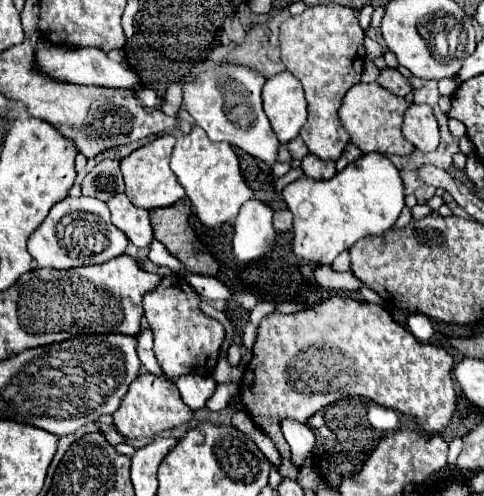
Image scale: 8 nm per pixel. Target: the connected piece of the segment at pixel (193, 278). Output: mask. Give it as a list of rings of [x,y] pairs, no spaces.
[[[186,275],[186,281],[194,287],[194,291],[208,299],[208,301],[216,301],[216,299],[226,299],[226,285],[222,285],[216,277],[204,277],[204,275]]]

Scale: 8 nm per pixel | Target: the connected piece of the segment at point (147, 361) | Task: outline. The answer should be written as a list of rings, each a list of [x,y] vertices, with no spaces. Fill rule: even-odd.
[[[144,329],[138,335],[138,357],[140,357],[140,361],[142,361],[142,365],[146,367],[148,373],[154,373],[154,375],[162,377],[162,369],[158,367],[156,357],[154,357],[153,342],[152,331],[150,329]]]

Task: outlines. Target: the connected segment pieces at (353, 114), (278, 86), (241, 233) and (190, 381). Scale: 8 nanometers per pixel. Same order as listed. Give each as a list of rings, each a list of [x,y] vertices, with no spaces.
[[[358,83],[344,95],[344,103],[340,107],[340,121],[350,135],[350,143],[358,145],[362,153],[378,151],[384,155],[412,155],[416,147],[410,145],[400,131],[406,107],[408,101],[404,97],[392,95],[378,83]]]
[[[290,71],[270,77],[262,89],[262,101],[280,143],[294,139],[308,119],[308,103],[298,79]]]
[[[250,199],[242,205],[232,239],[232,253],[238,263],[258,261],[272,251],[276,241],[272,217],[272,209],[258,199]]]
[[[182,375],[178,379],[172,379],[172,383],[178,387],[182,401],[190,409],[204,407],[204,403],[216,389],[216,381],[212,377],[200,377],[200,375]]]

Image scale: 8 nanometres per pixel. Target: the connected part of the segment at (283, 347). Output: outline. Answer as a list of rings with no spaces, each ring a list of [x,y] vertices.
[[[330,297],[314,309],[280,315],[270,313],[258,325],[258,337],[254,343],[254,357],[248,365],[243,381],[240,381],[240,399],[246,407],[252,421],[270,437],[280,453],[280,475],[284,479],[298,479],[300,467],[290,459],[290,445],[286,443],[280,425],[284,419],[296,419],[306,423],[314,413],[318,413],[324,405],[334,403],[344,397],[368,397],[378,405],[392,407],[400,413],[408,413],[418,419],[418,425],[436,433],[450,423],[450,417],[456,409],[456,393],[452,383],[452,367],[454,359],[444,347],[436,347],[430,343],[420,343],[404,327],[400,327],[382,307],[360,303],[350,297]]]

